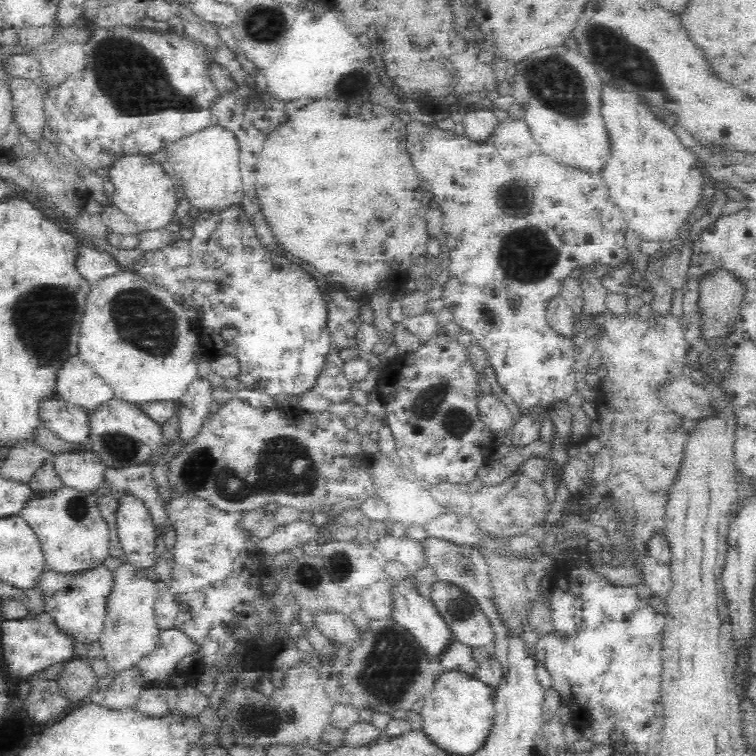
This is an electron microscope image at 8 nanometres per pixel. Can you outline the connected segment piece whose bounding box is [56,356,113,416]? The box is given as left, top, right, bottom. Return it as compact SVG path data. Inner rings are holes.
M73 356L58 372L58 398L72 403L92 416L98 406L113 399L113 391L80 356Z

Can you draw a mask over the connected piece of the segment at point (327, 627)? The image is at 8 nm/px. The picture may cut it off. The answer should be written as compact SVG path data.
M334 611L334 613L318 613L314 620L321 633L336 645L348 645L348 648L353 648L361 641L362 630L352 622L352 616Z

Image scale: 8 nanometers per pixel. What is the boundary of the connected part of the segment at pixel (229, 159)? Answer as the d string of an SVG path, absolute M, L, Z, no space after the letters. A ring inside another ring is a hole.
M210 125L175 140L168 150L163 150L160 158L179 185L179 191L183 191L191 202L190 214L210 208L224 209L242 200L240 146L234 131Z

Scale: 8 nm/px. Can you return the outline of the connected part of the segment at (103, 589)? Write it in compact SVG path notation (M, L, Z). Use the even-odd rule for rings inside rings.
M104 564L84 573L60 574L46 568L38 590L45 600L45 612L52 614L62 630L73 634L82 647L97 645L107 615L107 600L114 586L114 564Z

